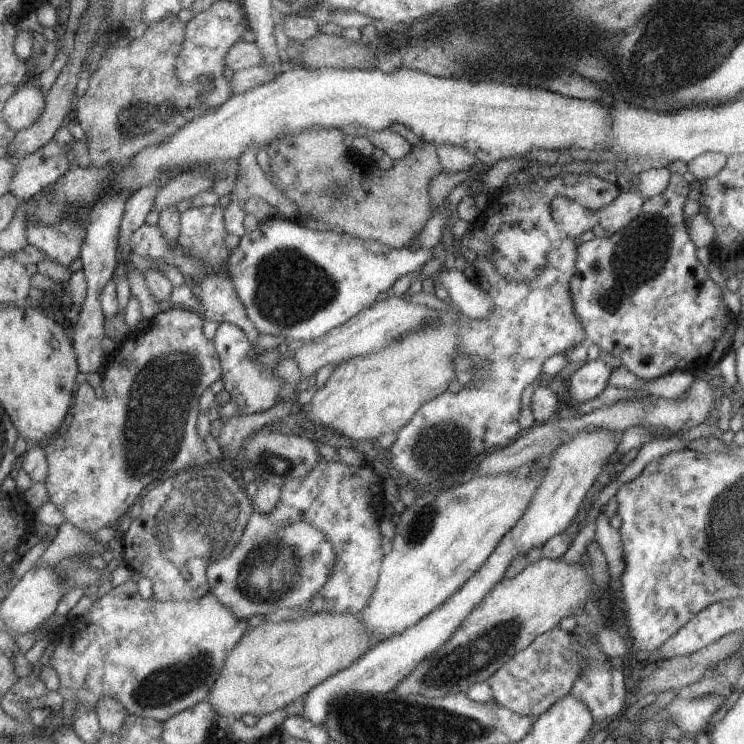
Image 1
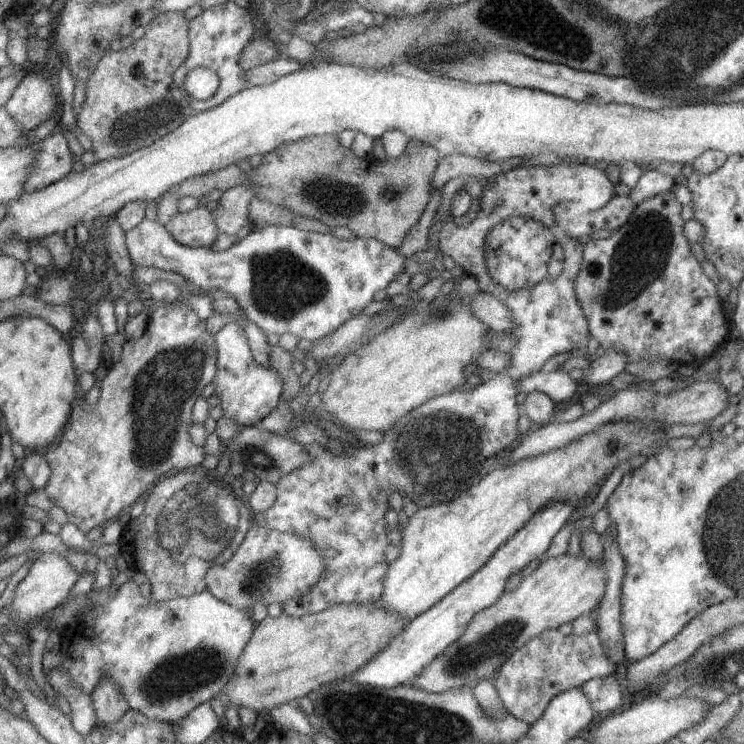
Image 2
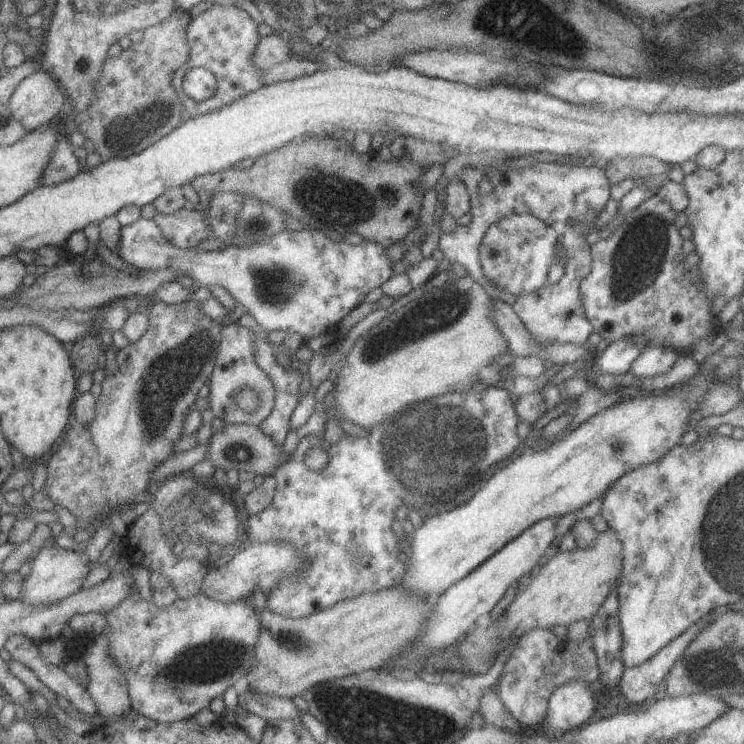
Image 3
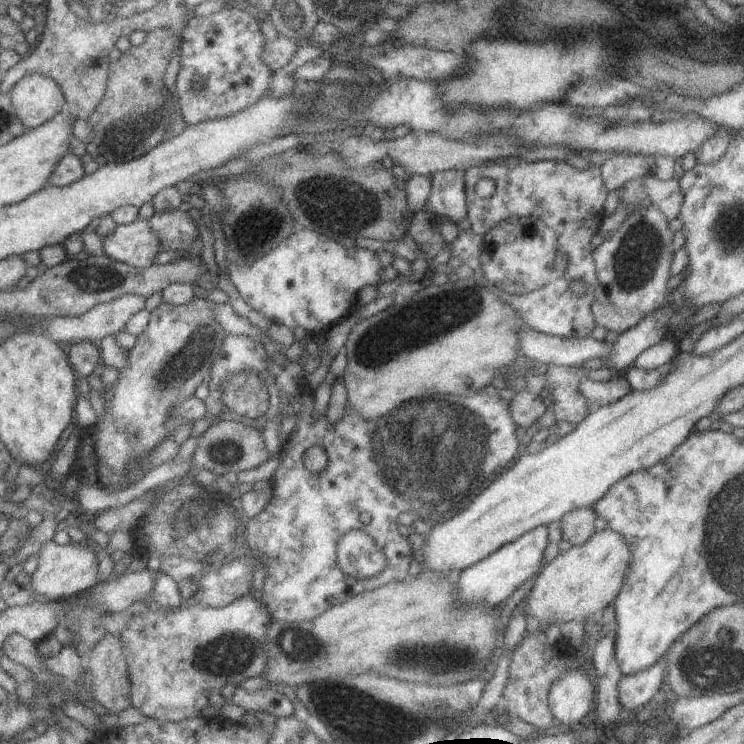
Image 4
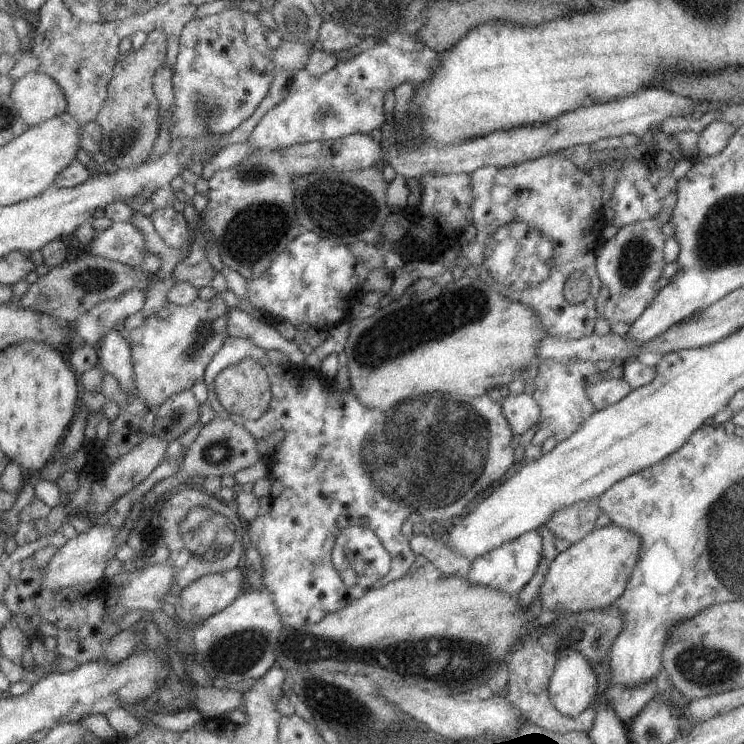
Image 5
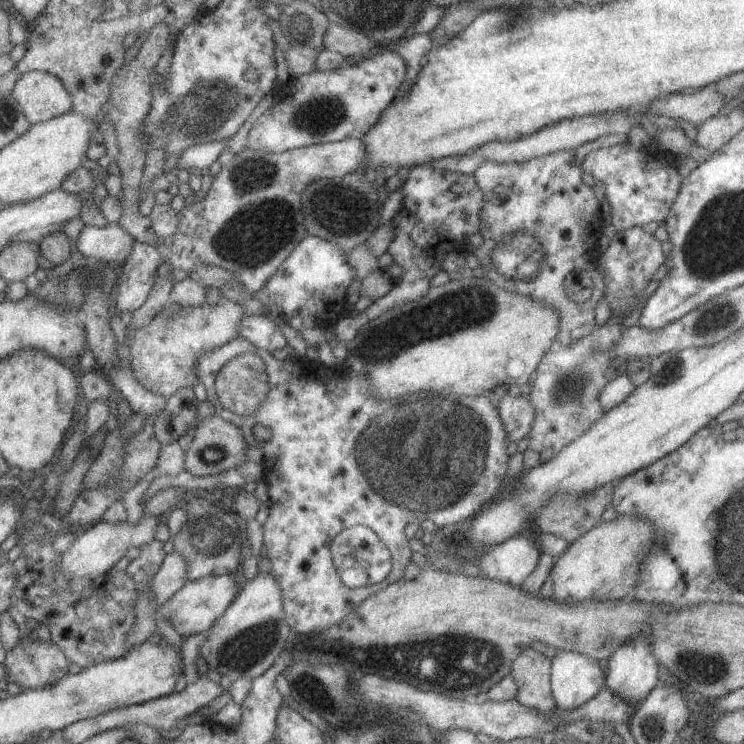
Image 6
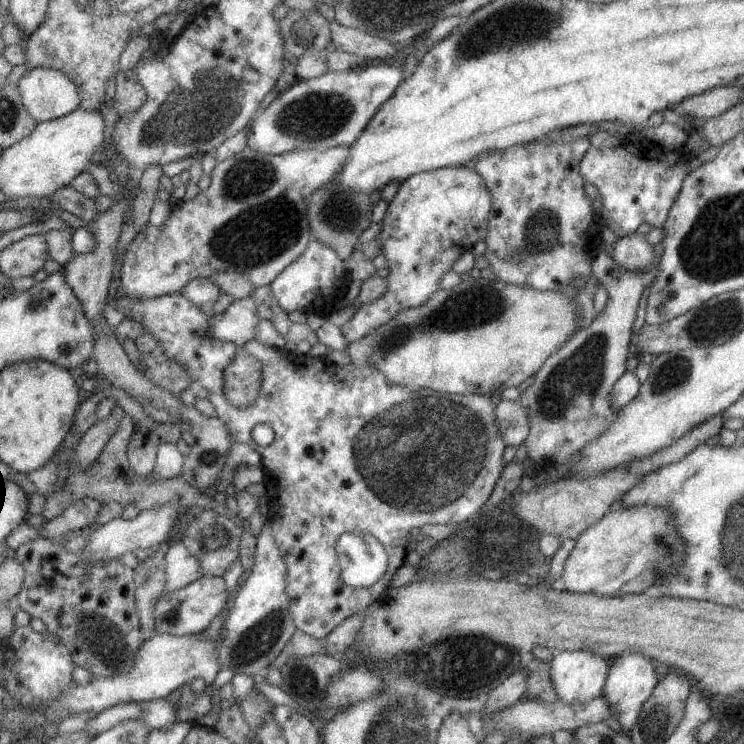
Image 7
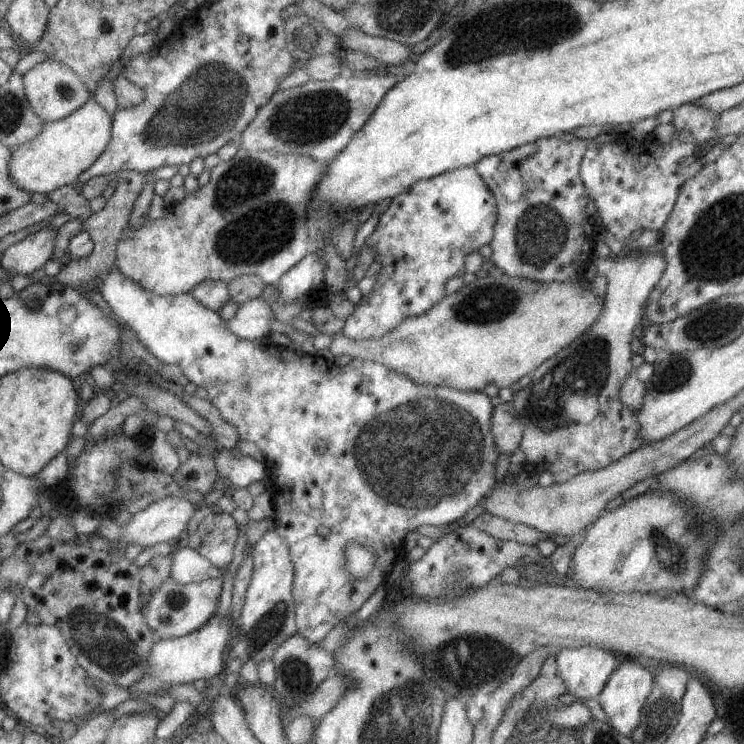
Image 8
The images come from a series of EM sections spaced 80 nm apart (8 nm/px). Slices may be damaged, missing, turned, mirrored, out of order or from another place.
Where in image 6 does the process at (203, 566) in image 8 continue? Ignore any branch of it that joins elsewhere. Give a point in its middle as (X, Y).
(172, 576)

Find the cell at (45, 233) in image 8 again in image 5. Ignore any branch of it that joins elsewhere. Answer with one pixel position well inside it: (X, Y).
(7, 270)

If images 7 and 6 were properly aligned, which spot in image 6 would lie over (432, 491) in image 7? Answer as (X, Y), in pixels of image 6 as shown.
(432, 491)

